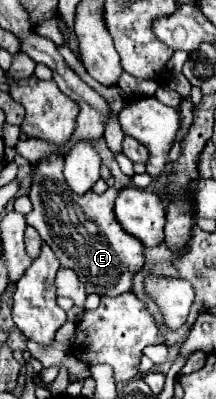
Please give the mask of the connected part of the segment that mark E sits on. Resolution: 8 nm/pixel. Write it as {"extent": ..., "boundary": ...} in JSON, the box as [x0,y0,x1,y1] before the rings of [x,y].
{"extent":[26,154,144,296],"boundary":[[[54,154],[32,166],[32,212],[26,222],[38,230],[42,240],[52,248],[62,268],[70,268],[78,274],[88,294],[120,296],[132,290],[132,276],[144,266],[144,246],[134,236],[128,236],[112,212],[116,200],[116,188],[108,188],[104,194],[88,192],[78,196],[70,192],[62,176],[64,158]]]}

